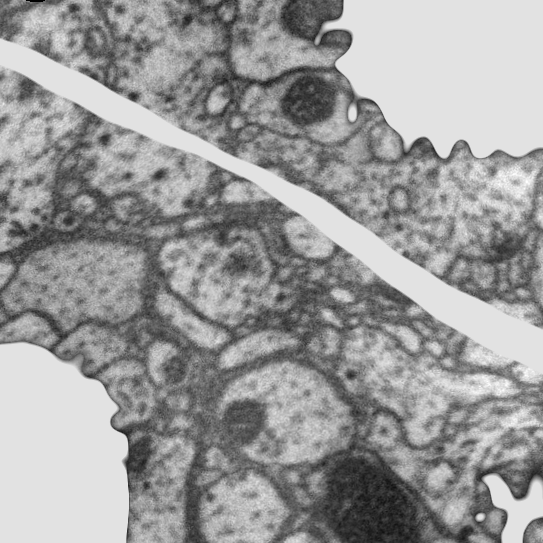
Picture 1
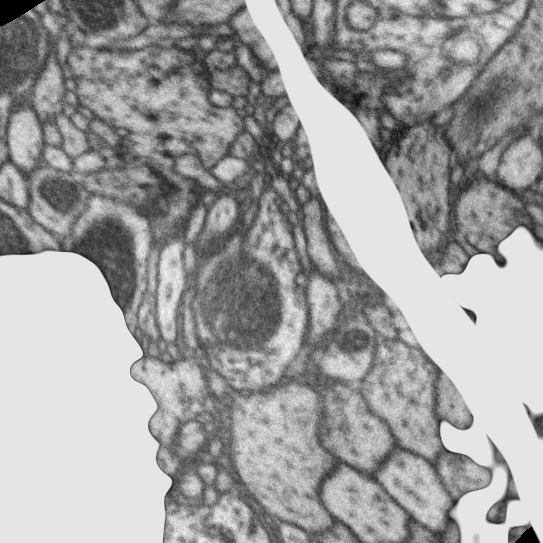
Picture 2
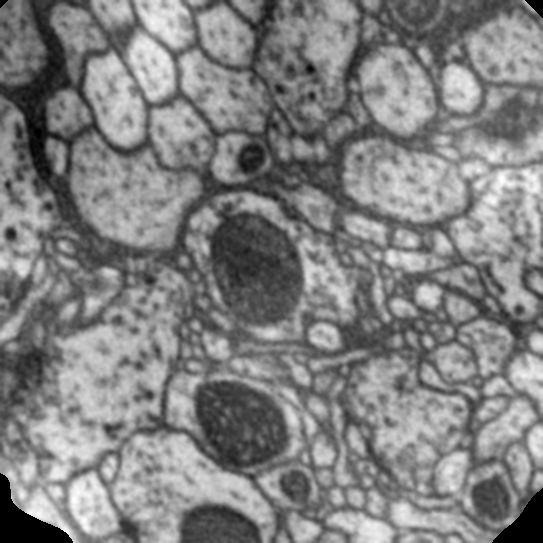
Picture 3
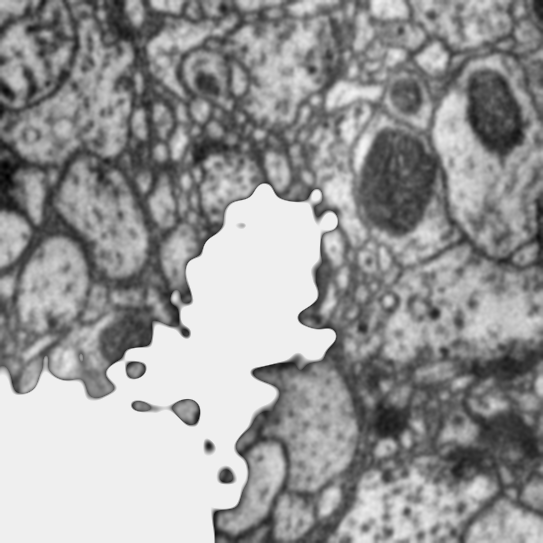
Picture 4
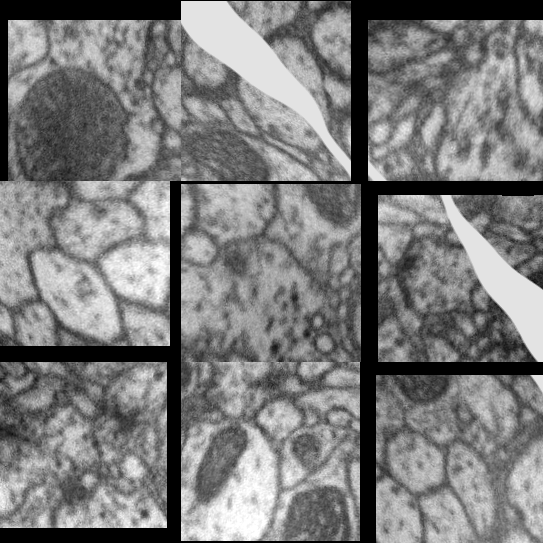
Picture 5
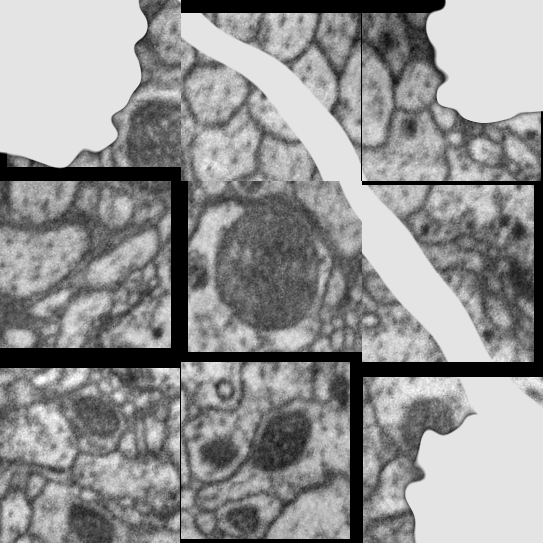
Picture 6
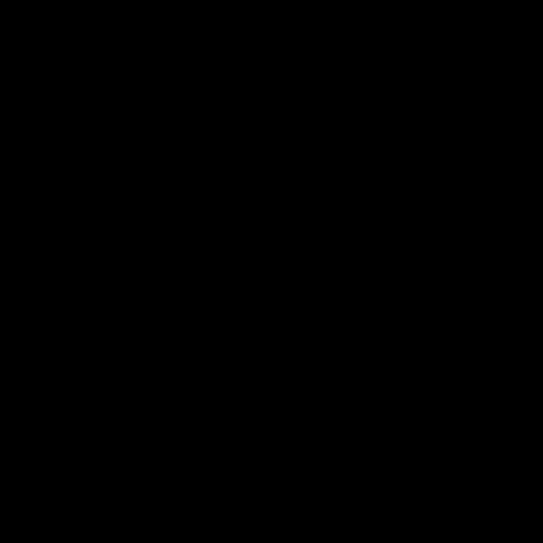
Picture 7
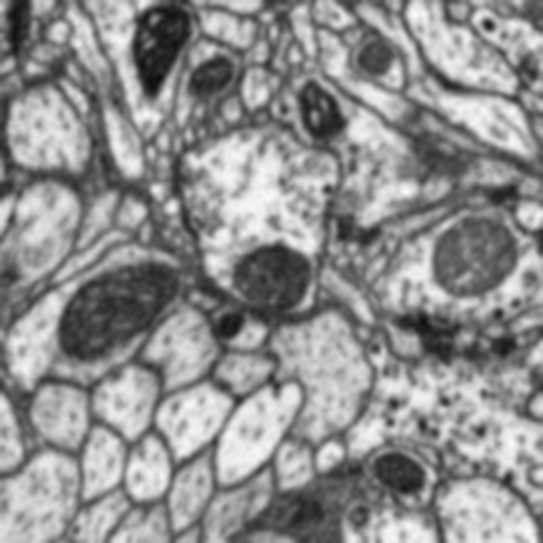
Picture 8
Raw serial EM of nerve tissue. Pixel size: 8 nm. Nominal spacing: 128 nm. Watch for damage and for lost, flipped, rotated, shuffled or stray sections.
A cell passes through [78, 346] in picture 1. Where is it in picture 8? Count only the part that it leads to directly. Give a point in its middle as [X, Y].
[245, 373]

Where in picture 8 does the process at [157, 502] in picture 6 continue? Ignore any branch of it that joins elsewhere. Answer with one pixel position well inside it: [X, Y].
[238, 33]

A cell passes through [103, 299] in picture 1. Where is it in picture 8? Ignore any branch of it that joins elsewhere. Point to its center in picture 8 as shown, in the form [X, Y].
[322, 353]

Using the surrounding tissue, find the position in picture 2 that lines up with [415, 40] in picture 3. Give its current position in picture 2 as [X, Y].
[538, 213]

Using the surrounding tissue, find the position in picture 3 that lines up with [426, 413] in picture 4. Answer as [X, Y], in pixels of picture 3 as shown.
[61, 292]

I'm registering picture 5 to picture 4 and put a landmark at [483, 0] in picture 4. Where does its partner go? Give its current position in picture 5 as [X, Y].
[230, 372]

